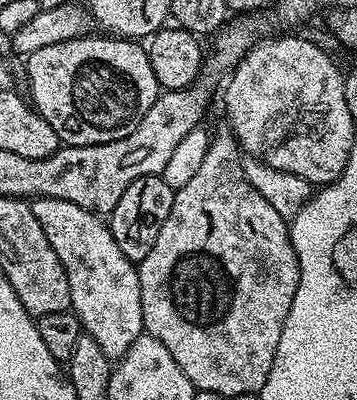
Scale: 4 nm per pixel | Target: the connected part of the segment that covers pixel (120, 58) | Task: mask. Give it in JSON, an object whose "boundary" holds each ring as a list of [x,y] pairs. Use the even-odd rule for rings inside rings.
{"boundary":[[[120,37],[93,38],[46,45],[27,56],[31,102],[62,144],[71,147],[119,141],[135,133],[159,94],[149,52],[140,42]]]}

